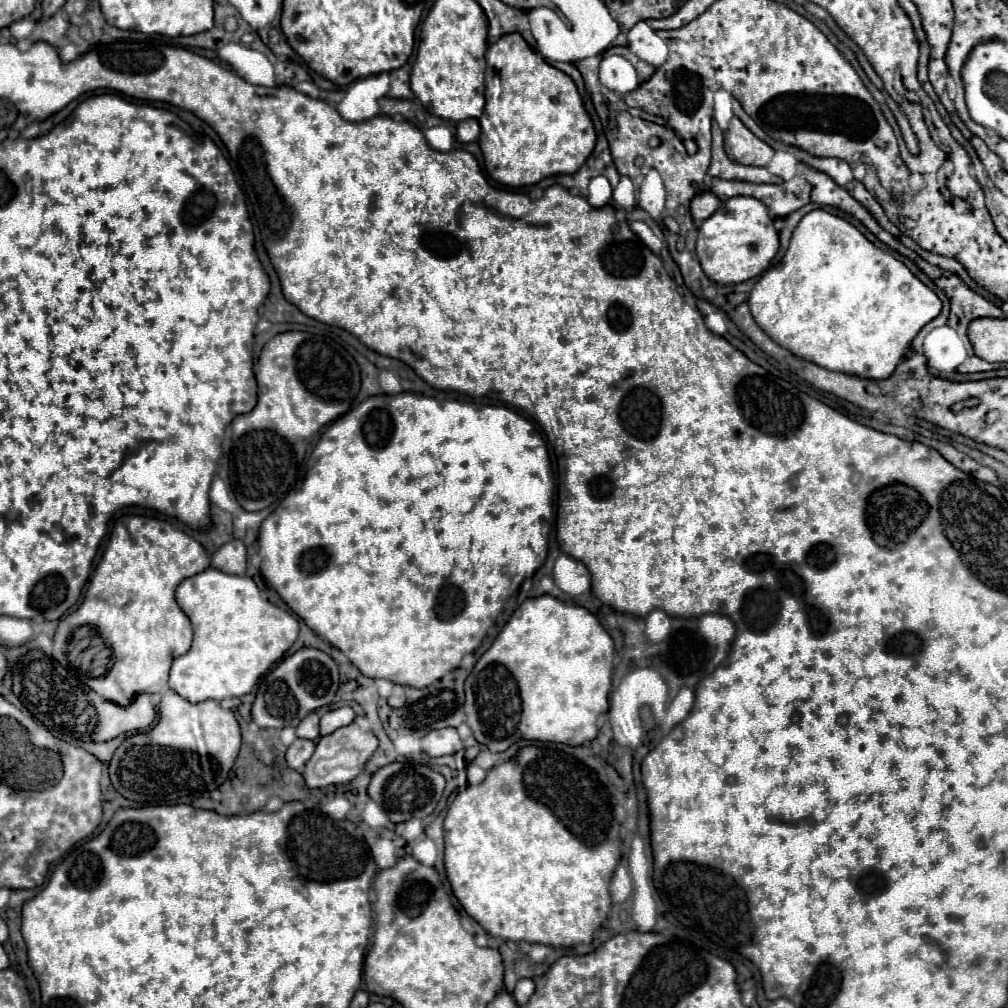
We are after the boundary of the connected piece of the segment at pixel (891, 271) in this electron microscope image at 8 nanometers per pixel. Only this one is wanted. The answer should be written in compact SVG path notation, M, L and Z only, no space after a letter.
M812 210L798 222L784 258L760 276L748 304L758 326L782 348L822 368L874 380L888 378L894 372L920 328L942 310L940 298L900 260L874 246L844 218L824 210Z

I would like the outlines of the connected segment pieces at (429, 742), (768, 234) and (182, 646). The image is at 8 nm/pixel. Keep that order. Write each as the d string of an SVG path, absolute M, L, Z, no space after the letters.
M442 728L442 730L432 730L422 738L422 750L428 756L446 756L446 754L456 754L460 752L462 740L458 736L456 728Z
M734 196L702 222L698 230L696 254L704 274L718 284L740 284L762 274L778 252L778 232L768 208L750 196Z
M122 516L114 526L114 538L110 538L100 564L96 566L88 590L84 596L84 602L68 616L60 618L56 634L54 634L54 652L52 656L62 664L62 644L68 642L68 636L76 626L90 624L102 632L106 642L112 646L114 654L114 666L100 678L94 678L92 690L100 694L102 698L116 702L120 706L128 706L136 694L142 692L162 692L162 688L168 682L168 670L176 656L188 652L192 644L192 626L188 616L178 606L174 592L176 586L188 578L194 576L210 566L210 556L206 554L204 546L190 538L186 532L174 528L170 522L152 518L152 516Z

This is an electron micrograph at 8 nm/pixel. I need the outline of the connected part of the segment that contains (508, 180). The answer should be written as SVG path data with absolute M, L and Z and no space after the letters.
M506 34L486 50L485 108L478 119L481 133L478 143L484 155L486 172L494 182L518 188L536 184L548 176L574 174L596 146L594 124L584 108L576 84L562 70L546 64L520 34Z

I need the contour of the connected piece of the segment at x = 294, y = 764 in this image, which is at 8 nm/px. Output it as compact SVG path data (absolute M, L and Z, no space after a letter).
M296 738L296 740L288 746L288 750L286 750L286 762L288 762L288 766L290 766L292 770L302 772L304 764L310 760L310 756L312 756L312 752L314 752L314 746L316 746L316 744L314 744L312 740Z

